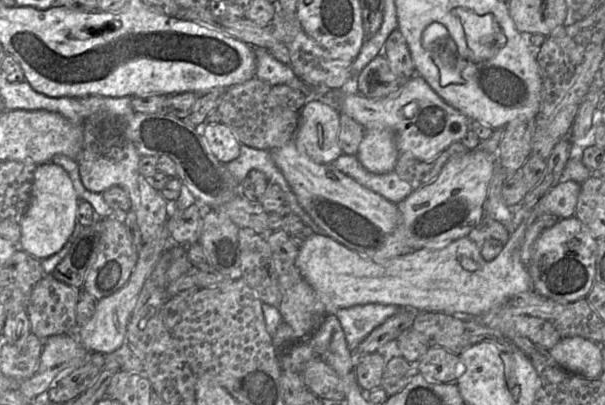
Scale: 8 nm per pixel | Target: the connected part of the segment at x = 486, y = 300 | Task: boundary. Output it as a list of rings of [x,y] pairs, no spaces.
[[[571,180],[562,181],[555,186],[536,204],[519,227],[511,232],[508,242],[492,261],[485,261],[475,242],[467,236],[455,240],[442,249],[419,249],[384,262],[374,262],[347,248],[329,235],[313,233],[299,249],[297,267],[303,278],[312,286],[331,313],[335,313],[340,308],[377,303],[396,305],[404,309],[439,312],[447,315],[467,314],[471,317],[479,316],[504,304],[518,293],[534,291],[529,272],[521,261],[521,247],[525,232],[544,214],[556,214],[559,218],[575,216],[580,189],[581,184]]]

